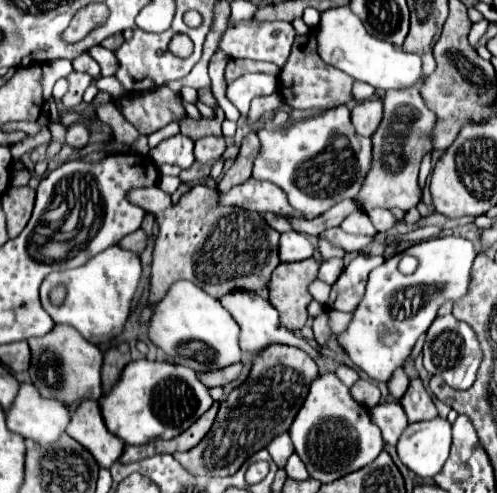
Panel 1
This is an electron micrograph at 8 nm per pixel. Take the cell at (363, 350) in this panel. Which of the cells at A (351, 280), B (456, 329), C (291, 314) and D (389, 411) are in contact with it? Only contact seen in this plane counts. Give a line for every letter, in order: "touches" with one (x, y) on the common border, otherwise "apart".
A: touches (365, 286)
B: touches (430, 325)
C: apart
D: apart

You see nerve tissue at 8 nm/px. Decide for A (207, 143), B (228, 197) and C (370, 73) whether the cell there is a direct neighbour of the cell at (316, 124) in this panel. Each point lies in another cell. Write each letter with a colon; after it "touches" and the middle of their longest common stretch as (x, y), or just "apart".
A: apart
B: touches (283, 193)
C: apart

